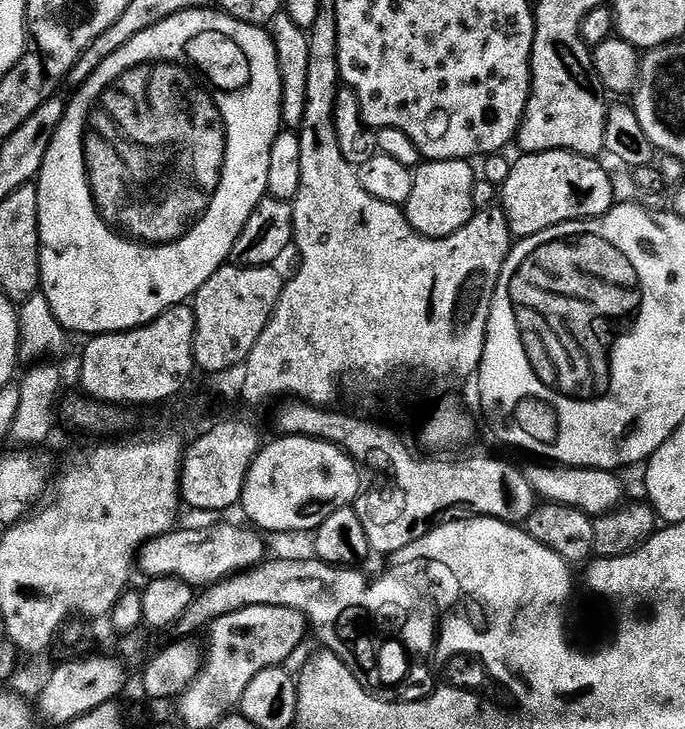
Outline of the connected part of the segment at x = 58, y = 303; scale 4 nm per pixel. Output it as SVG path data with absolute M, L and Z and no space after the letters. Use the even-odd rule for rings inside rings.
M209 6L206 8L191 8L185 12L179 12L170 18L166 18L162 22L158 22L158 26L150 26L150 30L142 30L142 34L137 34L135 38L130 38L130 42L126 42L126 46L122 46L122 50L117 50L116 53L110 54L110 58L106 58L106 62L102 62L102 66L98 66L98 70L94 70L94 74L90 74L90 78L86 78L86 82L79 85L73 92L76 93L73 94L72 101L70 99L67 101L64 109L64 117L58 126L58 130L54 134L54 138L50 142L50 150L46 150L46 158L40 167L40 175L35 181L35 186L38 190L38 222L40 223L40 288L42 289L44 297L50 302L50 310L54 314L54 318L65 330L69 333L85 332L85 337L91 338L105 332L128 332L131 328L141 328L143 324L149 324L151 320L158 318L158 314L162 314L167 308L191 301L201 286L205 284L218 269L225 267L226 261L232 255L234 242L238 242L238 234L242 234L242 230L246 226L250 214L254 214L258 202L268 196L270 146L274 146L274 138L282 131L282 117L280 115L280 71L278 70L278 58L276 57L274 42L272 41L271 35L269 35L261 25L238 22L234 17L227 16L225 12ZM185 53L189 53L197 63L204 65L204 68L207 68L209 75L216 80L216 83L220 84L221 88L227 89L227 93L221 96L221 107L224 116L227 116L229 130L228 163L225 168L224 182L220 185L219 197L215 203L211 205L211 212L208 214L208 217L205 217L204 224L200 224L194 232L184 234L173 243L157 243L155 246L149 246L144 242L131 244L120 237L119 231L117 231L115 227L112 227L110 224L102 224L100 220L97 220L97 214L93 212L92 201L88 198L88 185L84 184L84 165L80 154L80 132L83 132L84 116L87 115L88 107L91 107L92 99L102 99L109 81L113 79L113 76L120 75L120 72L128 68L129 65L140 63L142 59L176 59L176 57L182 57Z

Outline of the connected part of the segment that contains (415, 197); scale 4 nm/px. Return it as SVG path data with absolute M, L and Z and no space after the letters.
M429 160L421 163L412 173L412 189L410 198L406 205L406 215L410 226L420 236L429 236L431 240L441 240L466 226L472 221L477 211L474 206L472 191L474 182L477 180L477 173L472 173L473 165L467 160Z

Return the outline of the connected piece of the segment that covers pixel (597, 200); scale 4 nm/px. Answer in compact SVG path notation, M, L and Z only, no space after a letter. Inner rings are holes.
M534 152L519 158L521 160L509 170L504 188L502 184L498 192L498 204L504 209L513 237L542 234L542 230L550 230L550 226L565 224L571 220L596 220L607 214L616 204L612 189L613 177L599 164L599 159L580 156L576 152Z

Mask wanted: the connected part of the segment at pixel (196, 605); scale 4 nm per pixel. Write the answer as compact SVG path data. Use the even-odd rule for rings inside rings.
M268 558L256 567L237 572L235 575L226 577L225 580L218 581L217 584L205 587L193 599L187 613L180 619L178 630L182 632L181 635L190 636L194 634L192 632L202 627L205 629L208 625L211 625L212 621L230 612L237 612L250 606L282 606L301 612L304 615L307 627L311 631L313 628L316 631L317 638L324 643L321 645L337 656L339 652L350 652L350 650L346 650L346 640L350 640L350 634L366 634L368 632L368 628L360 628L360 622L368 624L368 584L364 584L368 575L367 571L357 570L355 567L322 567L320 561L315 558L309 558L309 560L271 560L271 558Z

